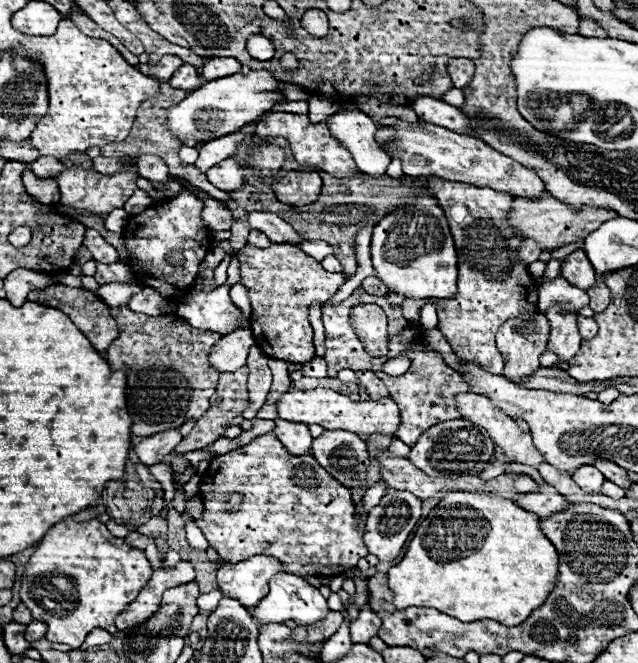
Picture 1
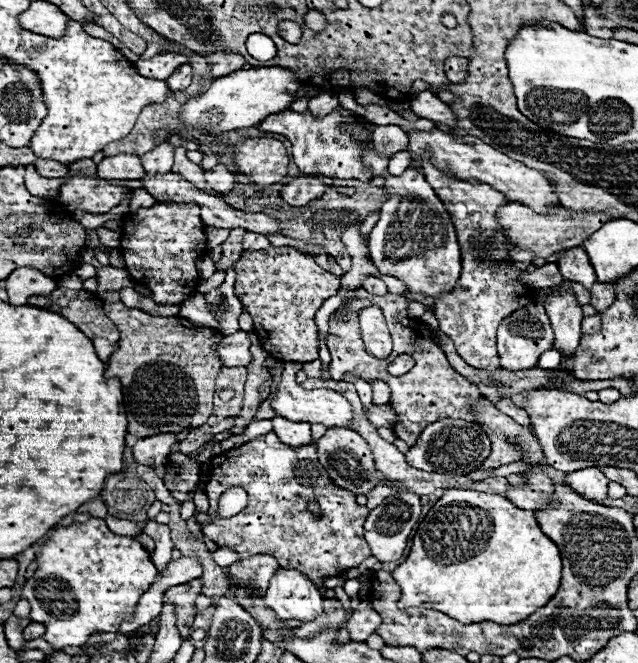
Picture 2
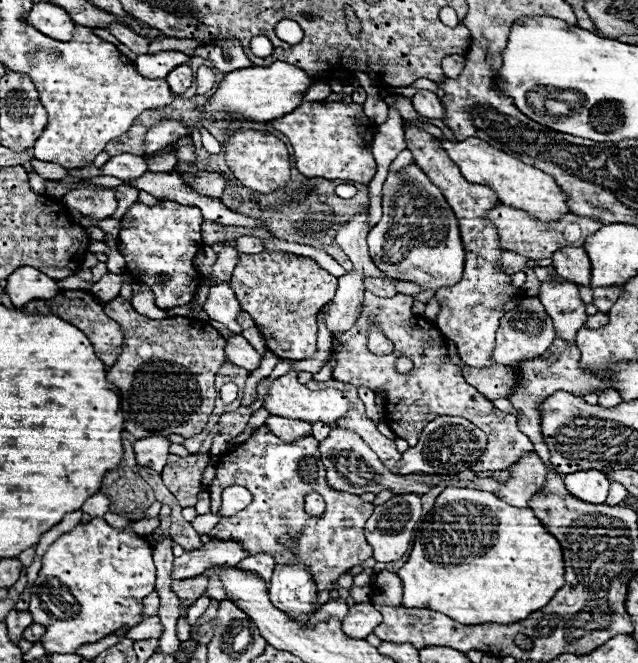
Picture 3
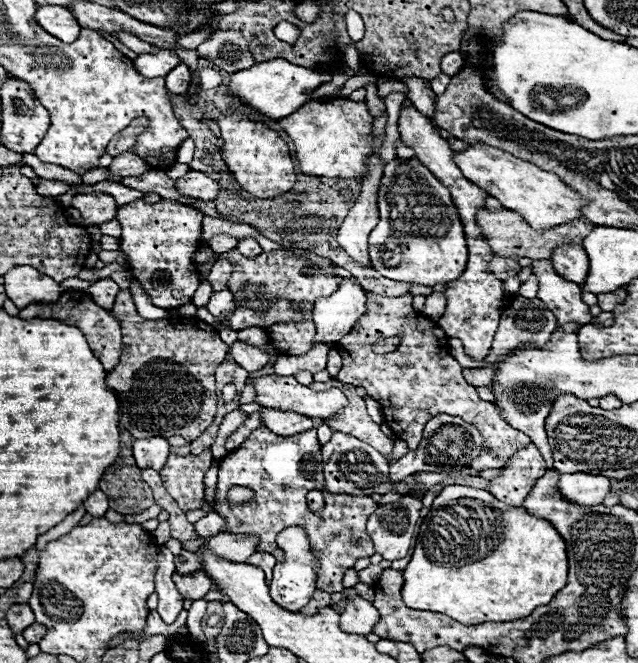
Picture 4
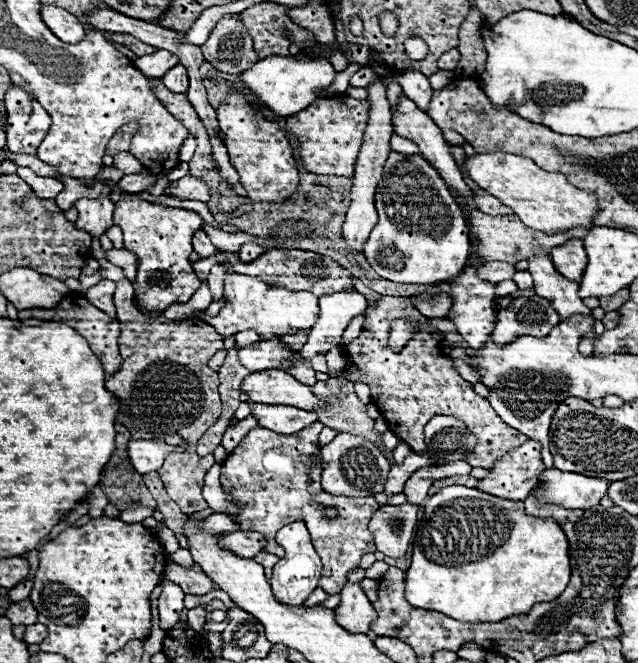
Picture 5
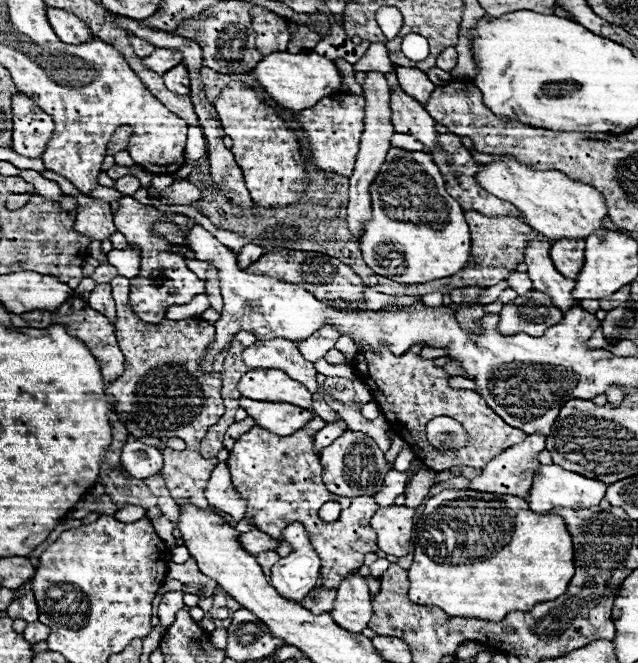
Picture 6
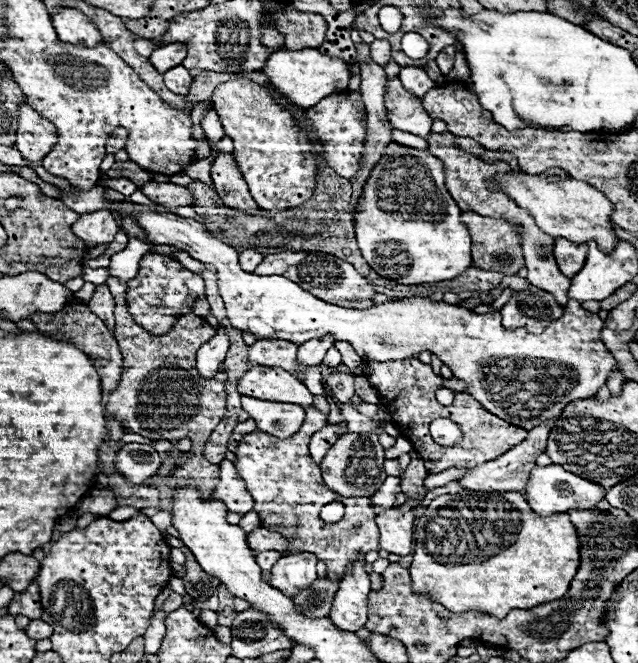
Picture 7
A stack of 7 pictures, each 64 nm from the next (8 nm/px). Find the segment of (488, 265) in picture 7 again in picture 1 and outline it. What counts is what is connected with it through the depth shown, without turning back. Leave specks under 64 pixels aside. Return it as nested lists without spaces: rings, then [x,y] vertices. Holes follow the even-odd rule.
[[[544,192],[542,198],[538,200],[526,200],[526,198],[516,198],[512,212],[508,214],[510,224],[524,236],[524,238],[534,238],[542,250],[552,250],[552,248],[562,248],[568,246],[576,240],[584,240],[590,232],[594,232],[602,222],[618,218],[614,210],[606,208],[594,208],[594,206],[580,206],[574,210],[566,202],[558,202],[550,192]]]

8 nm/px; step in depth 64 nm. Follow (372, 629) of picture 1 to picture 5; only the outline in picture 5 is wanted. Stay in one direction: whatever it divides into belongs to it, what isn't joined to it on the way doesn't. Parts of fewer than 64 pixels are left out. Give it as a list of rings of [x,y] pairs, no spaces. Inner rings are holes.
[[[358,582],[356,584],[344,584],[340,596],[342,596],[342,602],[334,610],[336,622],[352,634],[366,634],[370,630],[370,624],[374,622],[374,618],[378,614],[374,610],[374,606],[368,602],[360,584]]]

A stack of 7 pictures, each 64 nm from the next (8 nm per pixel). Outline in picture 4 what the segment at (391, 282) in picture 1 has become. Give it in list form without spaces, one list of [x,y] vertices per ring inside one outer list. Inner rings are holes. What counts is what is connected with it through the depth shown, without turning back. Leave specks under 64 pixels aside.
[[[416,158],[392,160],[384,168],[378,192],[380,222],[368,236],[370,260],[384,278],[406,284],[450,284],[462,276],[468,250],[464,228],[450,192]]]

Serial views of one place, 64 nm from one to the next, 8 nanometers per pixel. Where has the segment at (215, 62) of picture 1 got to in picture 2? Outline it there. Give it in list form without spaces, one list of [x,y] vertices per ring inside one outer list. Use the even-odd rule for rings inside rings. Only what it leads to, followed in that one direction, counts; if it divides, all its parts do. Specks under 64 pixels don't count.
[[[216,52],[206,56],[206,60],[208,60],[208,72],[212,78],[232,74],[246,64],[240,54],[232,54],[232,52]]]

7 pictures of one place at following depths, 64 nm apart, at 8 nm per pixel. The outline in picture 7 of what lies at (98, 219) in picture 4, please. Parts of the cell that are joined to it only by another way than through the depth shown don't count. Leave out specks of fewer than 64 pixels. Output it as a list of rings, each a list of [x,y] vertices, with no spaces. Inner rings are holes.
[[[96,210],[94,214],[82,214],[72,232],[88,244],[110,244],[118,232],[116,218],[108,210]]]

